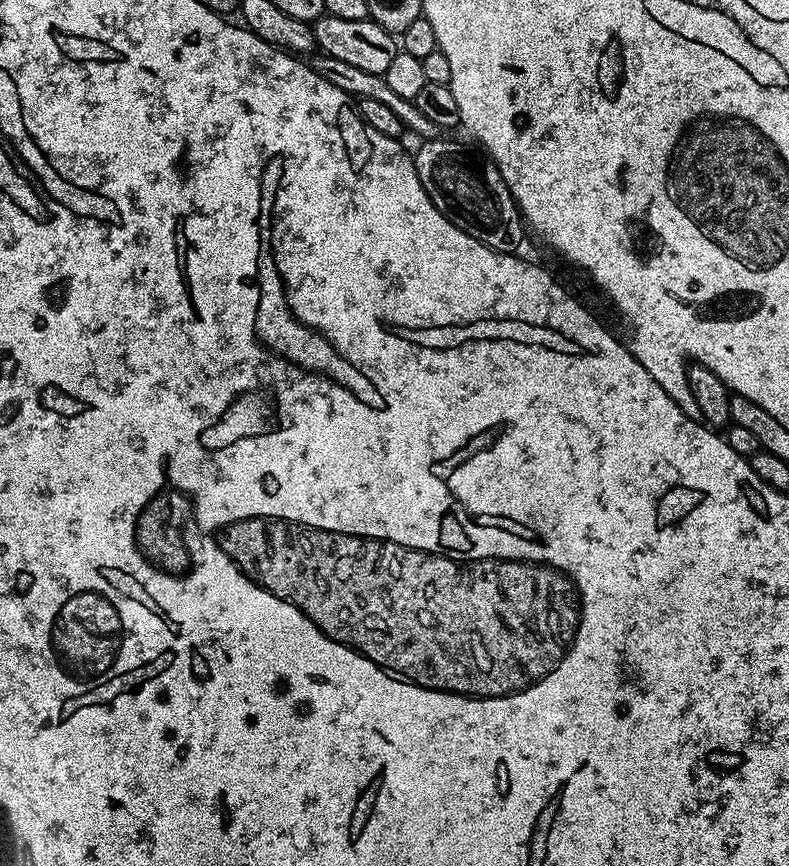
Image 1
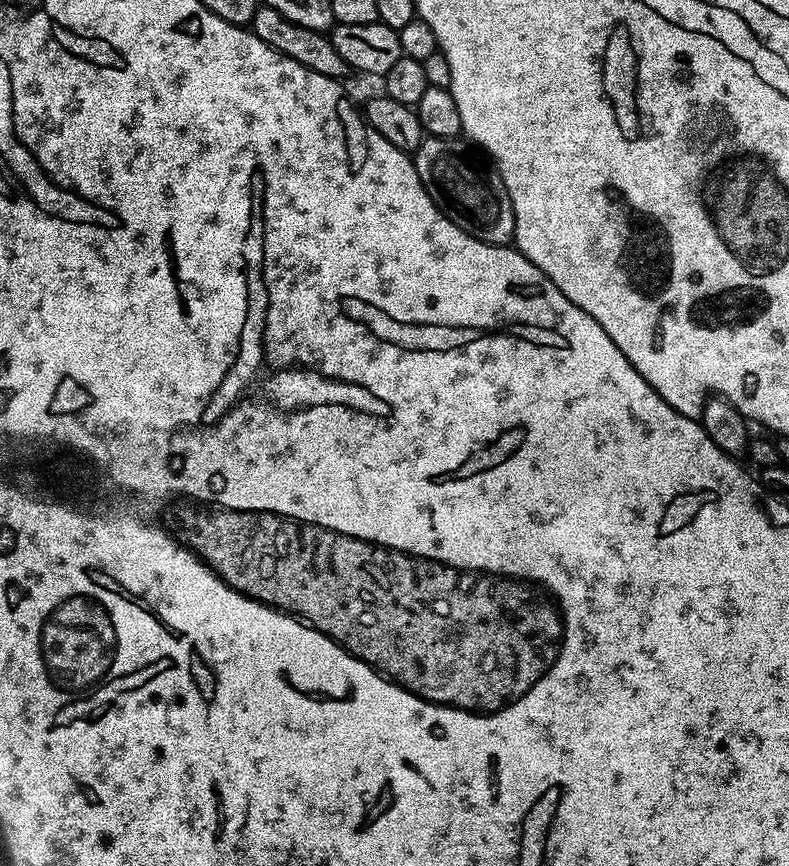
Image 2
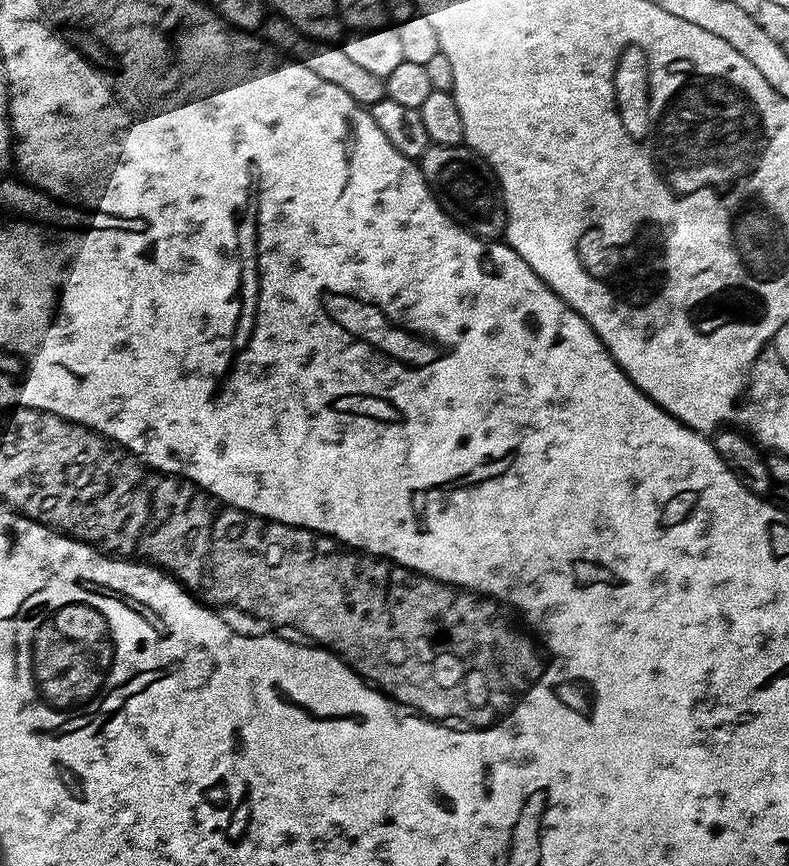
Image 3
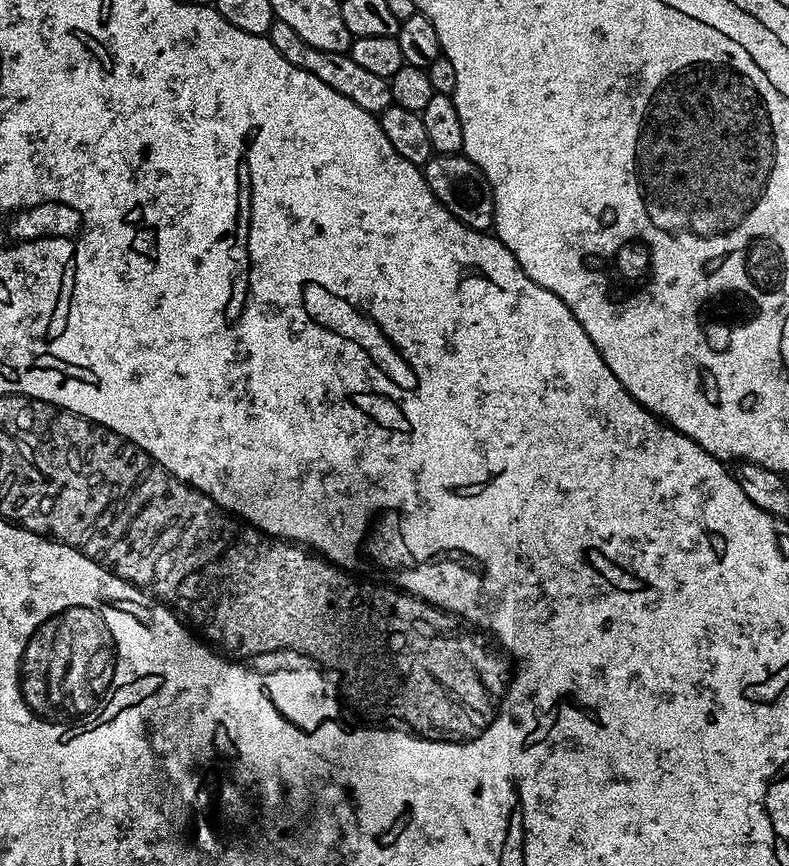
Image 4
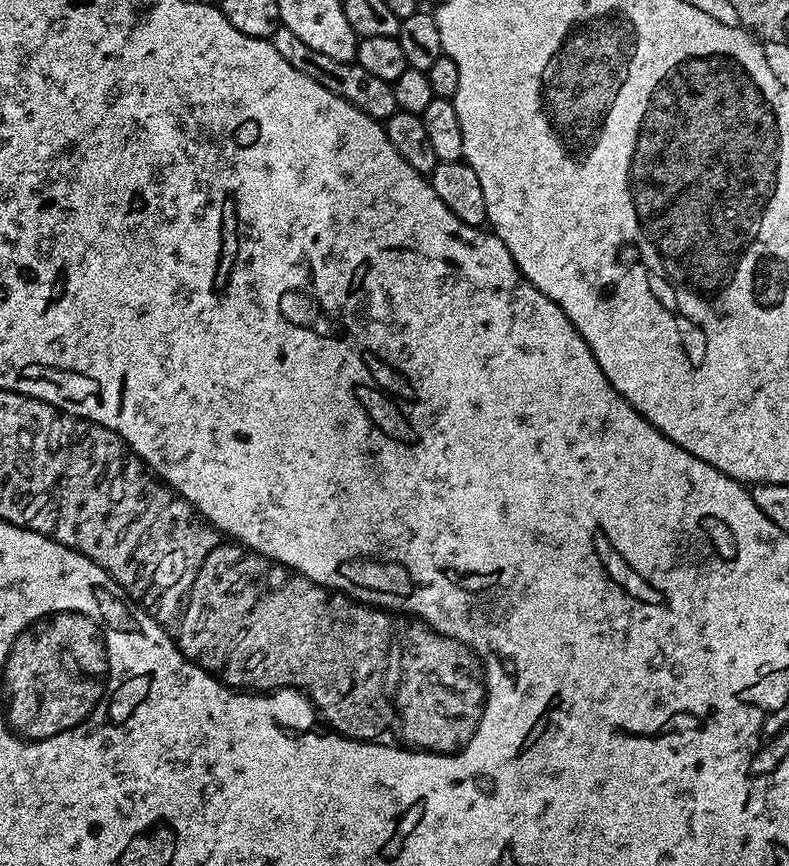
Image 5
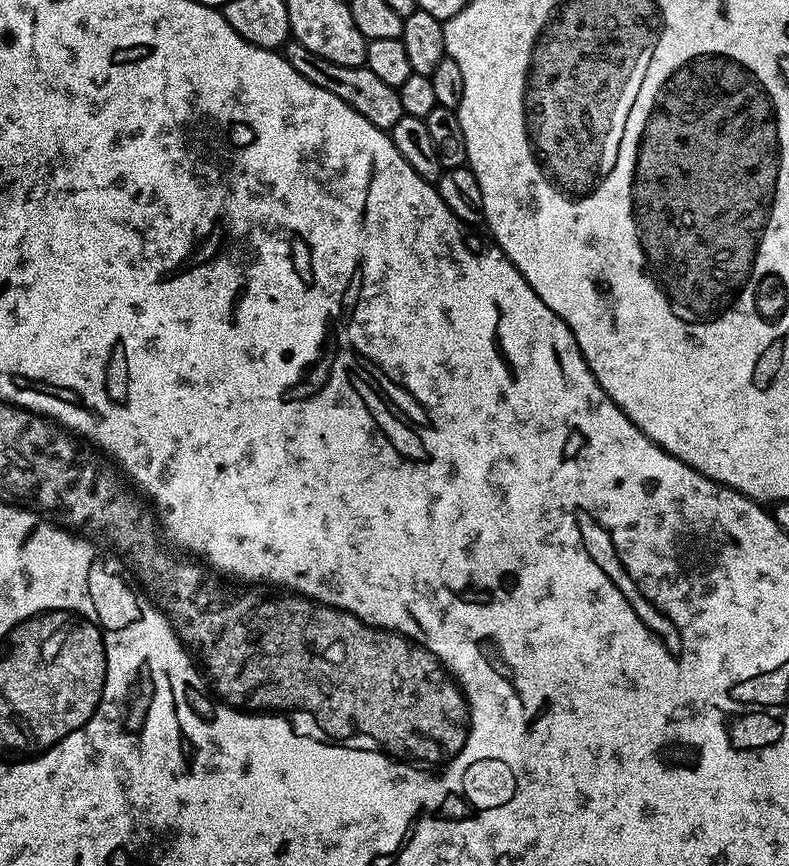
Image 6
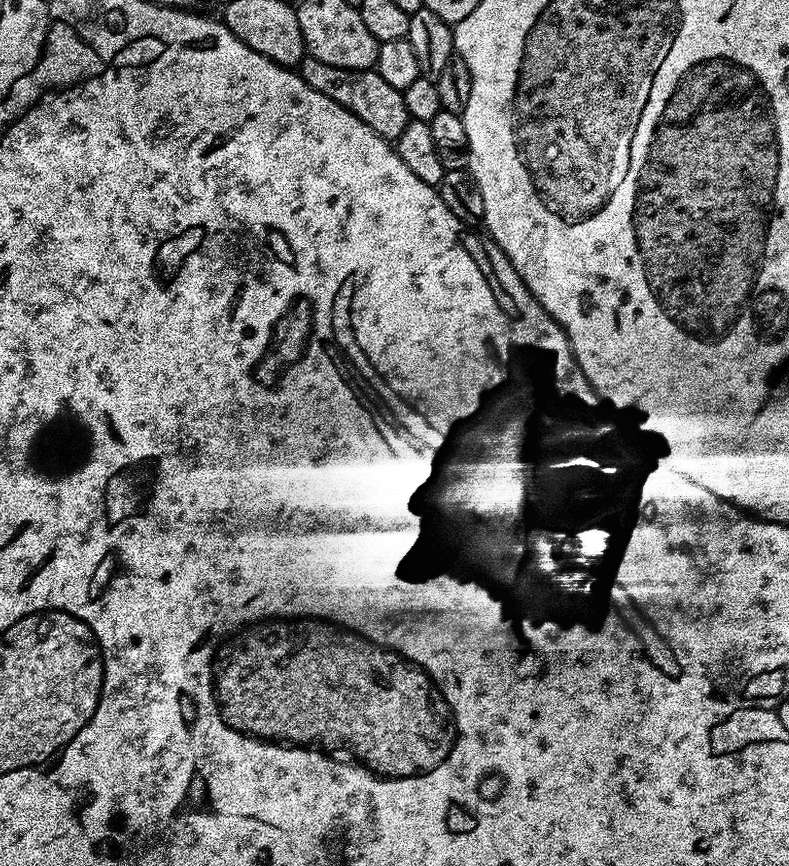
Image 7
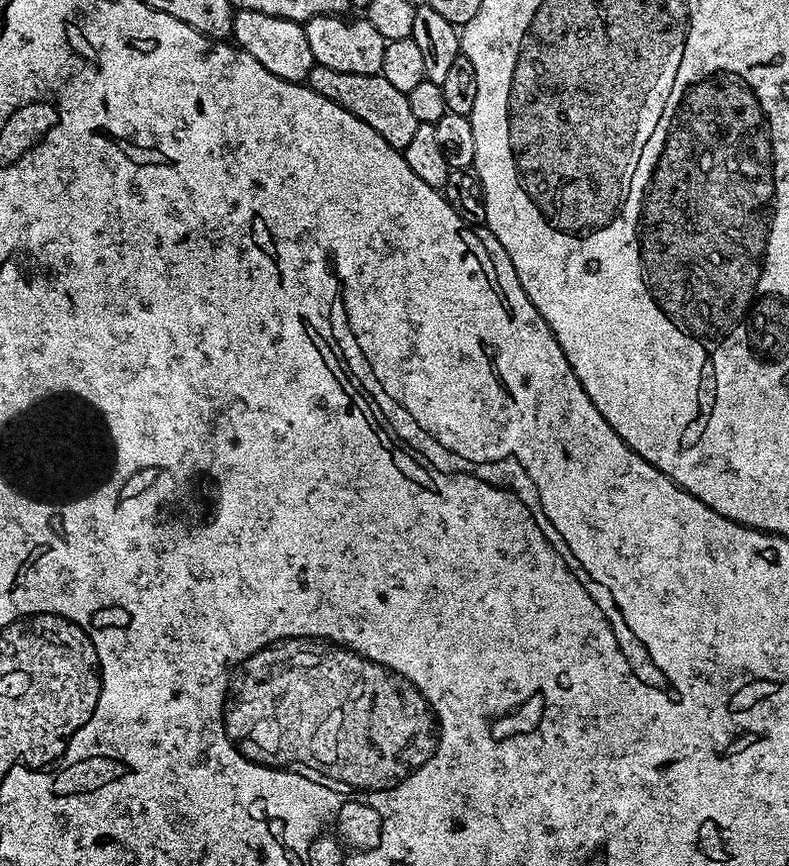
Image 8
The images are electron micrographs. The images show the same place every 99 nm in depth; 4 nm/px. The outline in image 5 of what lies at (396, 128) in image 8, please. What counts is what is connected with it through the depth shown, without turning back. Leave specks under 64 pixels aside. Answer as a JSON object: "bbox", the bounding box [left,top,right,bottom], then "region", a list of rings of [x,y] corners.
{"bbox":[270,26,397,122],"region":[[[283,26],[276,29],[274,35],[270,37],[270,42],[274,46],[274,50],[278,50],[278,54],[282,54],[282,58],[286,58],[286,62],[290,62],[290,66],[294,66],[294,70],[306,74],[306,78],[314,78],[314,82],[318,82],[318,86],[326,86],[326,90],[330,90],[330,94],[340,96],[346,102],[350,102],[358,110],[365,112],[371,120],[383,122],[397,112],[391,83],[370,74],[367,70],[362,70],[360,64],[338,62],[335,58],[321,54],[320,51],[306,46],[306,42],[302,42],[302,38],[298,38],[298,34],[294,34],[294,30]]]}

